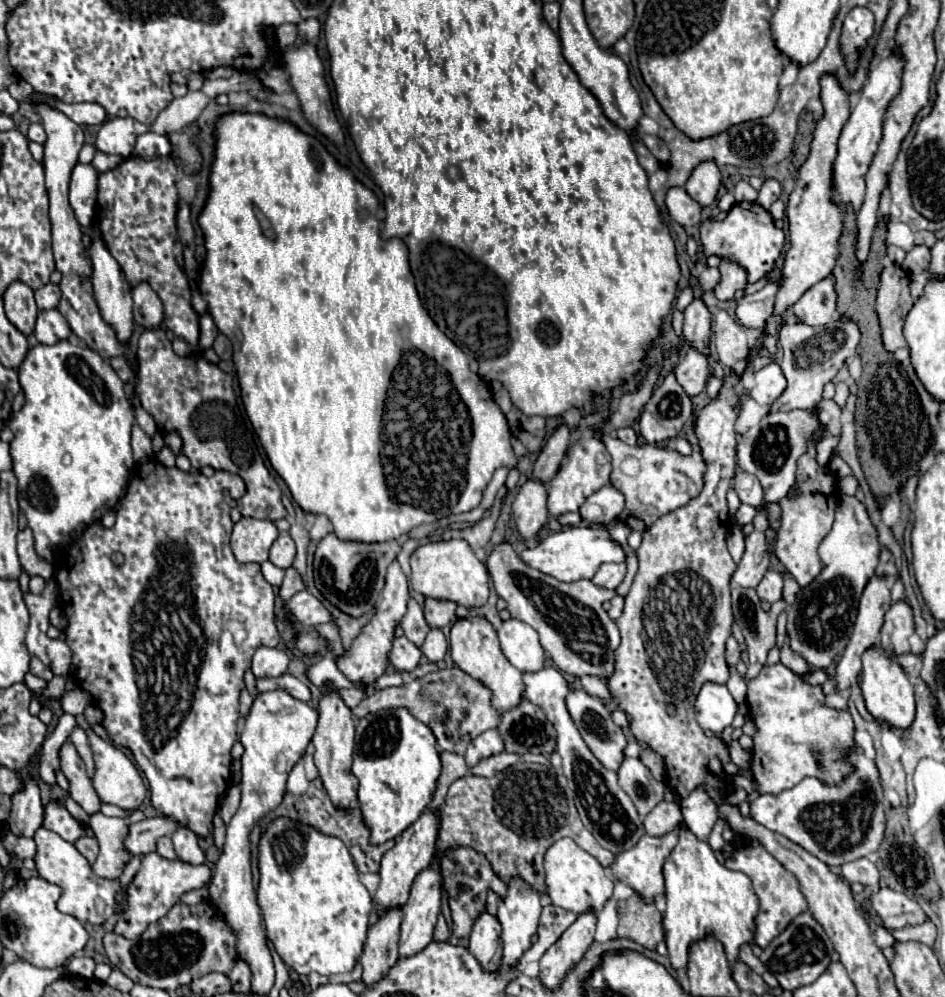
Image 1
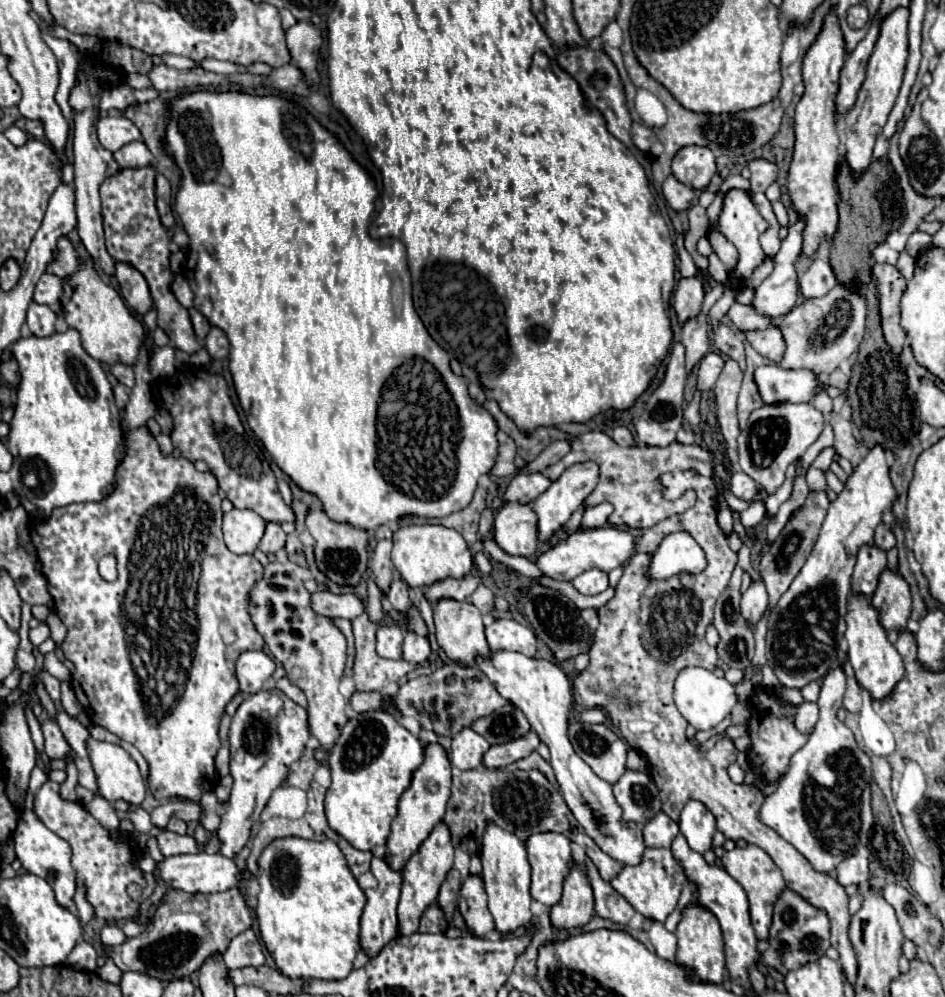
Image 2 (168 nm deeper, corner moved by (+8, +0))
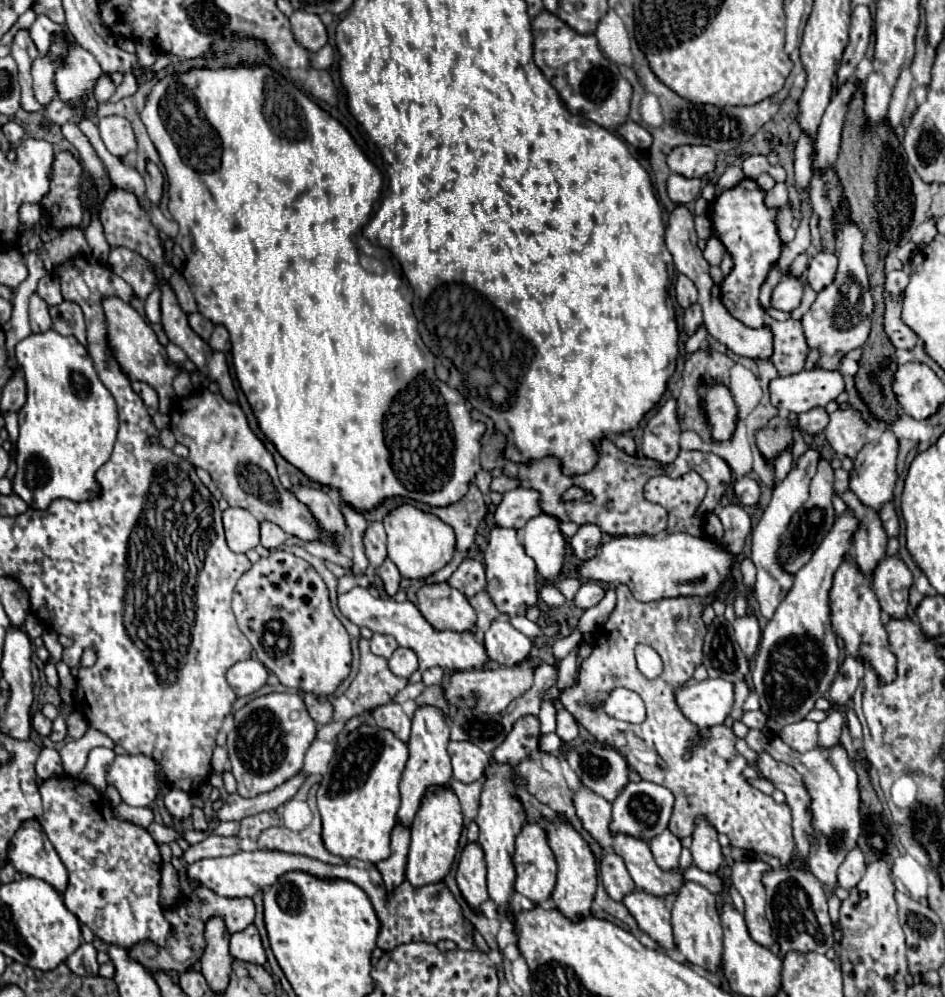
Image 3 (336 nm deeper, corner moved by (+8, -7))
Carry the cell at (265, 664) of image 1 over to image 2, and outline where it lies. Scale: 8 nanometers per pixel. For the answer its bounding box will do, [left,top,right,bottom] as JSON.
[237,650,275,694]

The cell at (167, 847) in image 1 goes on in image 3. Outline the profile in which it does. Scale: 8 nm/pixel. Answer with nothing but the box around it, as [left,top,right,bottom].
[183,835,239,863]

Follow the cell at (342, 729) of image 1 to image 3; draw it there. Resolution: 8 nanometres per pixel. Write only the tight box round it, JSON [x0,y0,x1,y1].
[233,549,351,699]

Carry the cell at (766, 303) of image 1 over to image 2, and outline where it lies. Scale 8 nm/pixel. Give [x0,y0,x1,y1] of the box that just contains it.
[751,222,803,316]

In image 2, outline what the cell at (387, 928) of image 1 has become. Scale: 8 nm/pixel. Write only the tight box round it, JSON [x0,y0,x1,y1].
[359,858,401,958]

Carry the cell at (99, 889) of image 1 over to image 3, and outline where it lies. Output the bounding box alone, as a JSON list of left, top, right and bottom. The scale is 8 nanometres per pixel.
[9,819,67,891]

